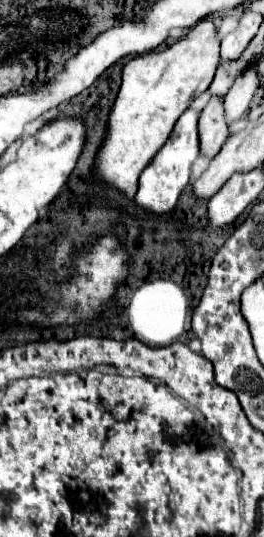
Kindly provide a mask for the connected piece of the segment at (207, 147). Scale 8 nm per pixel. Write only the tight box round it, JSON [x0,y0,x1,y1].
[199,96,229,156]

